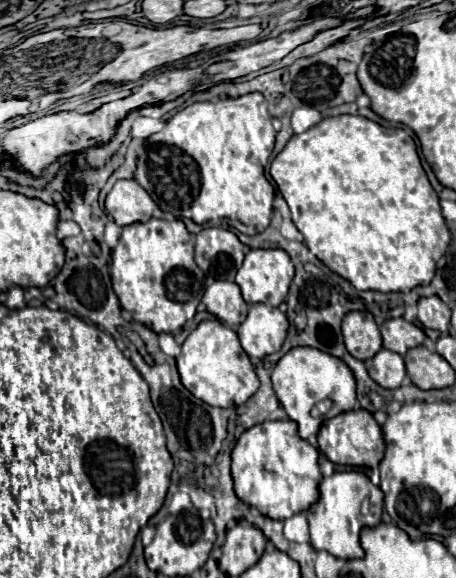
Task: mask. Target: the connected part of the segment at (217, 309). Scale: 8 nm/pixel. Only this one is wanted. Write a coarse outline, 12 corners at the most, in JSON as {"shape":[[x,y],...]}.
{"shape":[[212,282],[202,302],[224,324],[242,324],[248,304],[236,282]]}

